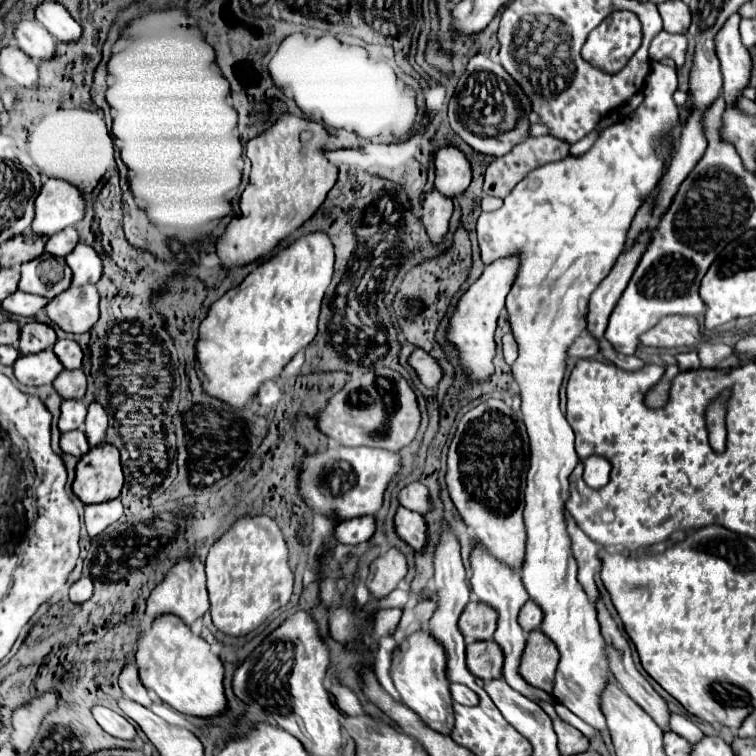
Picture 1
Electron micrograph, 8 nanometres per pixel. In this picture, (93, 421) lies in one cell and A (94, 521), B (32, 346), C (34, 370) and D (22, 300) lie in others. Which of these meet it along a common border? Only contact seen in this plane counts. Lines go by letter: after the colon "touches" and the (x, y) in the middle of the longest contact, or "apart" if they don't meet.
A: apart
B: apart
C: apart
D: apart

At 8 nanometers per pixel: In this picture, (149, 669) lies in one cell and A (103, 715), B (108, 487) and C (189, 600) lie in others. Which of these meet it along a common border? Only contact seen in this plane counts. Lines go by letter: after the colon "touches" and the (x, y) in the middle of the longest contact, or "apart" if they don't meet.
A: apart
B: apart
C: touches (170, 614)

